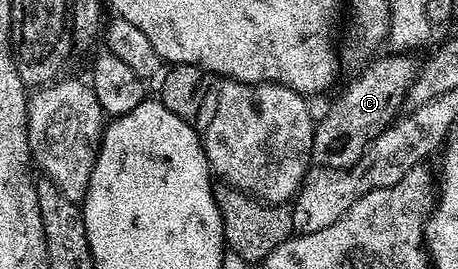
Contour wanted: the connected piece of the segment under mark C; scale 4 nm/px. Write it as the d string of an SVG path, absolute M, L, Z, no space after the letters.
M388 54L373 60L341 93L337 101L325 112L325 117L316 121L313 130L313 158L312 163L322 168L349 168L359 160L363 150L378 134L388 128L402 111L405 95L413 85L419 67L418 61L413 61L409 54Z

